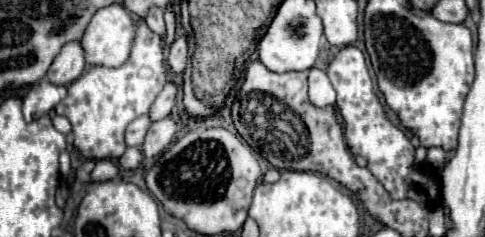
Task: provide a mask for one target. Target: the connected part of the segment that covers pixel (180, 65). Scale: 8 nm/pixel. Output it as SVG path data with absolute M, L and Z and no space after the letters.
M178 36L176 42L170 46L168 50L168 68L172 74L182 74L182 70L186 68L186 60L188 60L188 38L186 36Z

